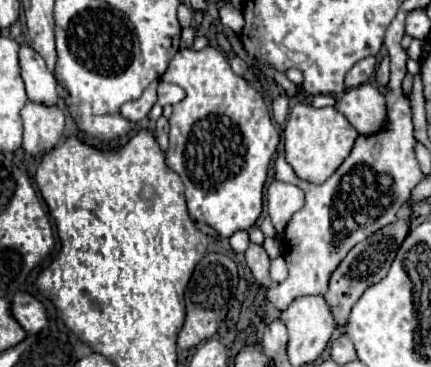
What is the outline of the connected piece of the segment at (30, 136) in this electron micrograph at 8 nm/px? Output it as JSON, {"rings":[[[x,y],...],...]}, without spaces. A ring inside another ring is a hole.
{"rings":[[[27,102],[27,106],[21,110],[23,118],[23,150],[27,154],[33,154],[41,158],[45,152],[53,150],[63,136],[65,128],[65,116],[61,108],[55,106],[39,106],[35,102]]]}

